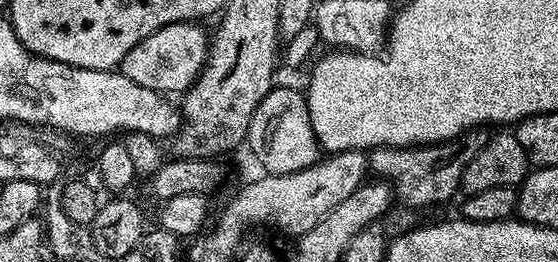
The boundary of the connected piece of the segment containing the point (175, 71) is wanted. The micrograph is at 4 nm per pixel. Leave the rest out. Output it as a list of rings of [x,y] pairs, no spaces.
[[[197,22],[168,24],[155,30],[143,42],[139,42],[123,58],[119,71],[131,82],[139,82],[139,86],[147,86],[147,90],[155,90],[162,94],[184,94],[197,81],[203,70],[205,58],[209,55],[207,32]]]

